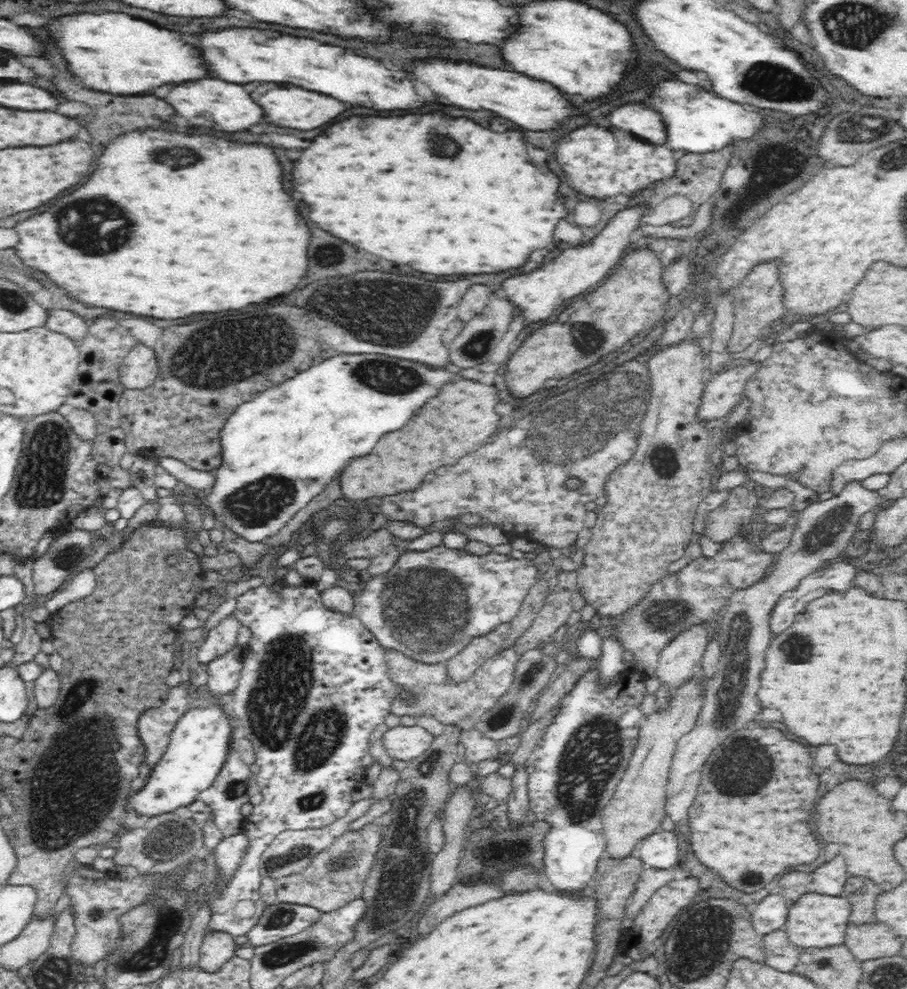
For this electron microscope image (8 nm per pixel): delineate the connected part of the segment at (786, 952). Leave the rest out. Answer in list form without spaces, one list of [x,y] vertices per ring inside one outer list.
[[[783,929],[766,935],[765,943],[765,965],[778,972],[793,972],[800,963],[803,950],[794,947],[789,940],[787,932]]]

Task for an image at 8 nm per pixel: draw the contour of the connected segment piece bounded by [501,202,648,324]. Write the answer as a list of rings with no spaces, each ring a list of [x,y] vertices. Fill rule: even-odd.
[[[644,202],[624,208],[608,220],[608,224],[604,226],[604,230],[601,230],[598,236],[585,238],[584,244],[560,250],[560,254],[556,254],[550,262],[546,262],[530,272],[510,276],[501,287],[507,293],[508,299],[512,299],[518,305],[518,310],[524,314],[525,324],[536,322],[540,318],[548,318],[564,300],[578,296],[586,288],[598,284],[627,252],[626,248],[632,242],[632,236],[643,225],[646,210],[648,210],[648,203],[644,204]]]

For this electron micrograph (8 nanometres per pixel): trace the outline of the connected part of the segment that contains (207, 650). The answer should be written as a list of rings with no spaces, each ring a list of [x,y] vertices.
[[[233,612],[222,618],[218,625],[212,626],[202,639],[197,651],[197,662],[206,665],[216,655],[227,653],[238,642],[238,629],[242,625],[242,619]]]

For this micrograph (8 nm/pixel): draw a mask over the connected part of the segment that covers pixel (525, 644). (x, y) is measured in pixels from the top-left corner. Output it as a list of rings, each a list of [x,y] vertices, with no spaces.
[[[566,590],[548,596],[542,610],[533,620],[530,628],[514,642],[514,650],[524,654],[539,644],[550,642],[550,636],[568,620],[572,607],[571,594]]]

